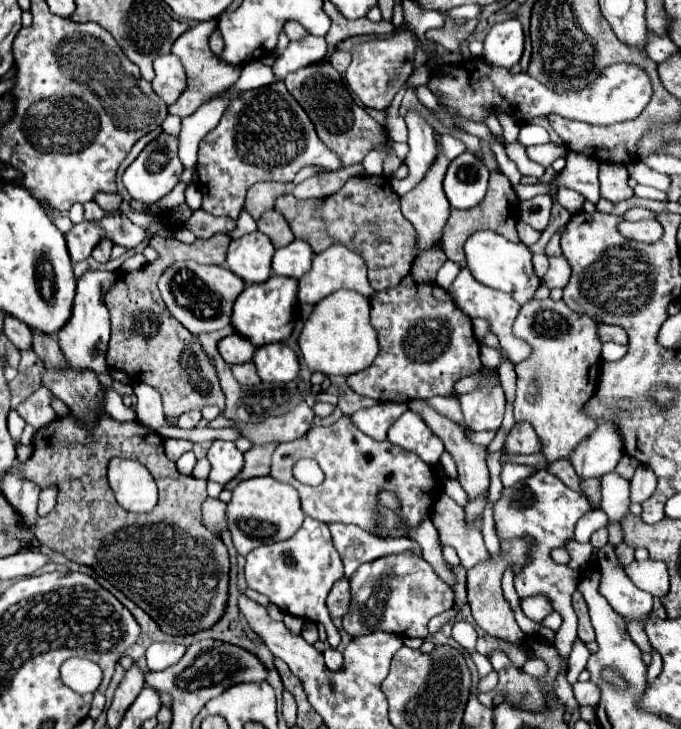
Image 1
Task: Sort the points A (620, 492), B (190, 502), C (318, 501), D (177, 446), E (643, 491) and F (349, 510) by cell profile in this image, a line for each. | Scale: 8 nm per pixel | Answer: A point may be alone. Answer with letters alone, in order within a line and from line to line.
A
B
C F
D
E

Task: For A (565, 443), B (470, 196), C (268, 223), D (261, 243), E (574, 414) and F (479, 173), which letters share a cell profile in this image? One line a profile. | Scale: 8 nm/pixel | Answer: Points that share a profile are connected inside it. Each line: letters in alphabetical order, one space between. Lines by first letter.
A E
B F
C
D

